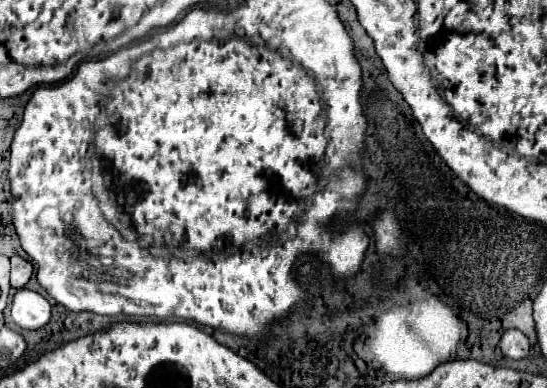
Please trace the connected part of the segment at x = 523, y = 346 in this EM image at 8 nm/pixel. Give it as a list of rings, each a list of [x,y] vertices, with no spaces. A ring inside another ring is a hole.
[[[505,330],[501,336],[501,342],[499,342],[499,348],[501,348],[503,356],[513,358],[513,360],[521,360],[529,352],[529,340],[519,330]]]

